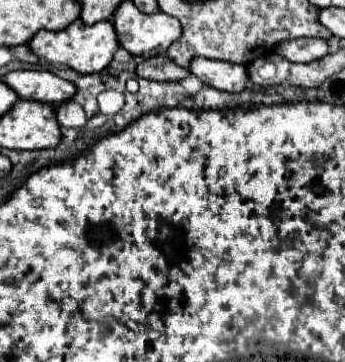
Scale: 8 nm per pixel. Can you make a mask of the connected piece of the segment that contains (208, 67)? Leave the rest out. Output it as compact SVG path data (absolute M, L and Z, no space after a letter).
M197 57L191 61L189 71L193 75L197 75L203 83L215 87L215 89L223 89L223 91L233 91L239 93L247 87L249 79L247 79L247 67L243 65L231 65L227 61L211 61L211 59L203 59Z

